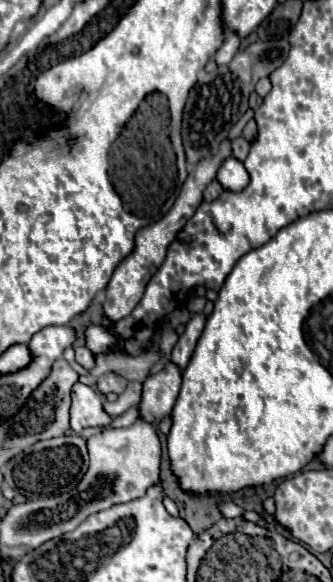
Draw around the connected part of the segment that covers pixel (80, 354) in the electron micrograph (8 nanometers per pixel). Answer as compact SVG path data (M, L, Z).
M81 346L81 348L75 348L75 360L81 364L81 366L89 366L89 370L91 368L95 368L95 358L93 358L93 354L85 348L85 346Z

